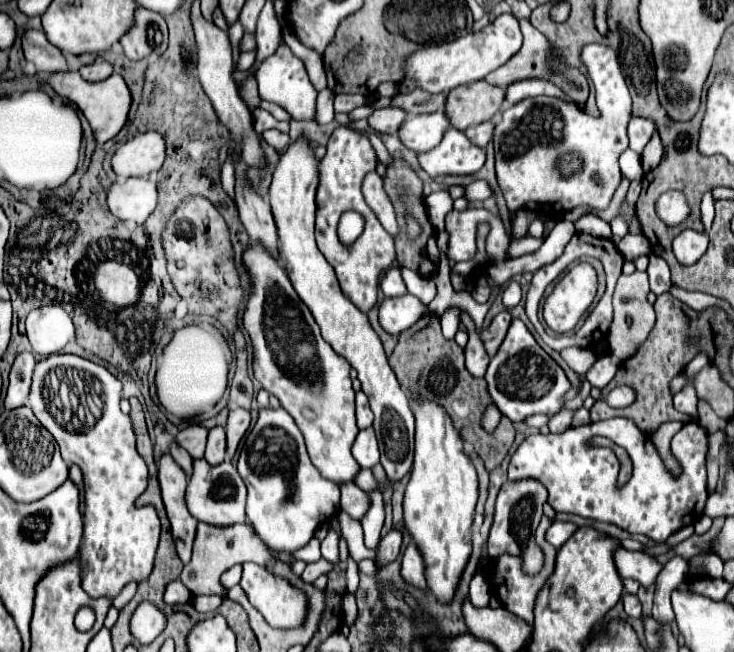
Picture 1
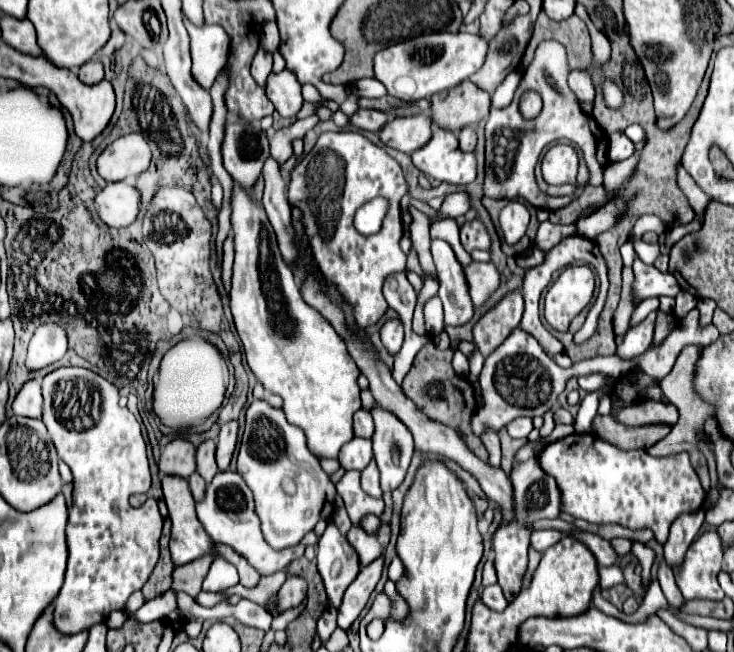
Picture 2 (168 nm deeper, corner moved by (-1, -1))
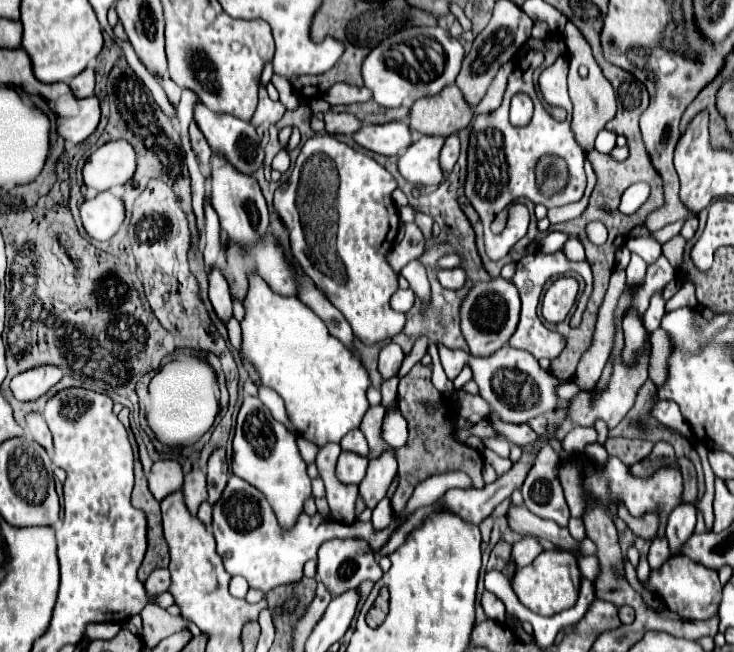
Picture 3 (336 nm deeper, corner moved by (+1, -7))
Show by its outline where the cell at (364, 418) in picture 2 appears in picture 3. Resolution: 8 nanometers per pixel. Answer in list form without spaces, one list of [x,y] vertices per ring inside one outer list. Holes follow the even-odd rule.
[[[354,430],[354,432],[346,434],[340,442],[340,448],[348,450],[348,452],[354,452],[354,454],[360,454],[360,456],[368,456],[368,442],[366,442],[366,438],[360,430]]]

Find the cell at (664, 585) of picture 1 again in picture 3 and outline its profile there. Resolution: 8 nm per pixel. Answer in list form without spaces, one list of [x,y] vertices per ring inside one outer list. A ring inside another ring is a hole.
[[[682,502],[670,512],[664,534],[670,542],[672,554],[678,554],[678,546],[682,546],[690,538],[690,534],[694,532],[694,526],[696,526],[696,504],[694,502]]]

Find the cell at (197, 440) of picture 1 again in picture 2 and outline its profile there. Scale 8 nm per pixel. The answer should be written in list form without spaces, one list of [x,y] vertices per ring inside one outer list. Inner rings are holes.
[[[184,438],[172,440],[160,456],[160,474],[174,474],[188,478],[196,470],[196,446]]]

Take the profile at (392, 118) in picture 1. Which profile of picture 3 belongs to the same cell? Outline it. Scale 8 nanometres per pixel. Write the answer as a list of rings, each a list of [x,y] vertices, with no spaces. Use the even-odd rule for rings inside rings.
[[[326,112],[324,114],[324,130],[328,134],[354,134],[360,126],[358,120],[354,120],[354,116],[346,116],[346,114],[334,114],[334,112]]]

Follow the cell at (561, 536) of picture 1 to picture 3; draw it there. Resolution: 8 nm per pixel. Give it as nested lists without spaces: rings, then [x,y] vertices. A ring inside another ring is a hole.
[[[522,538],[518,542],[512,544],[512,562],[516,564],[516,568],[524,568],[528,566],[538,554],[542,552],[542,546],[532,540],[532,538]]]

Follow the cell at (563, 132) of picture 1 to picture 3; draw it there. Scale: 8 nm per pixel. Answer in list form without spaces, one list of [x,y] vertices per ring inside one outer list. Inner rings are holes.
[[[528,50],[524,56],[520,56],[514,72],[508,76],[508,86],[504,92],[502,106],[496,112],[480,114],[472,120],[464,194],[484,224],[484,246],[486,246],[486,254],[492,260],[504,258],[508,254],[508,250],[512,248],[512,244],[500,244],[500,236],[490,232],[490,224],[502,208],[506,208],[508,204],[512,204],[516,198],[522,198],[522,196],[530,198],[534,204],[544,204],[546,208],[556,208],[556,206],[564,206],[570,202],[578,202],[584,194],[584,188],[586,188],[584,156],[582,156],[582,148],[578,148],[578,144],[574,144],[574,136],[570,130],[570,116],[564,122],[554,120],[544,110],[540,98],[534,92],[532,72],[542,62],[544,62],[544,52],[540,52],[540,50]],[[518,92],[528,94],[534,102],[534,116],[532,116],[530,124],[522,126],[522,128],[514,128],[508,122],[510,98]],[[544,154],[564,158],[566,168],[568,168],[568,182],[566,182],[564,190],[554,194],[554,196],[540,194],[540,188],[536,186],[536,164]]]

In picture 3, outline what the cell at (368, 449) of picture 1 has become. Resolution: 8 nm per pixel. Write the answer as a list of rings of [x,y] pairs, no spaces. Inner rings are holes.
[[[342,452],[336,466],[336,478],[342,484],[360,484],[366,476],[366,468],[368,468],[368,458],[352,452]]]

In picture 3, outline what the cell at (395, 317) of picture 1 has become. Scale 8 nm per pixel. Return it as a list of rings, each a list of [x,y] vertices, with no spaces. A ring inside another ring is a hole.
[[[388,344],[380,350],[380,360],[378,360],[378,370],[384,380],[390,380],[392,376],[398,374],[400,364],[404,360],[404,352],[398,344]]]

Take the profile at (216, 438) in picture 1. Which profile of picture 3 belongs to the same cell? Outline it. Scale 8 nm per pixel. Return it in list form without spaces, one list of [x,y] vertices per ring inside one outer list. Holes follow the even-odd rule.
[[[194,468],[190,474],[184,476],[182,492],[184,492],[186,508],[190,510],[192,516],[196,516],[198,506],[206,500],[206,474],[200,472],[198,468]]]

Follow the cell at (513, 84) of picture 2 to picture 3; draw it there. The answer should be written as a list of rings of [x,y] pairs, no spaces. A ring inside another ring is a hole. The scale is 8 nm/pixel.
[[[506,62],[504,66],[500,66],[498,74],[494,76],[488,92],[484,94],[484,98],[480,100],[480,104],[474,108],[474,114],[486,114],[486,112],[494,112],[500,102],[502,102],[502,96],[504,96],[504,90],[506,90],[506,76],[512,72],[514,64],[512,62]]]

